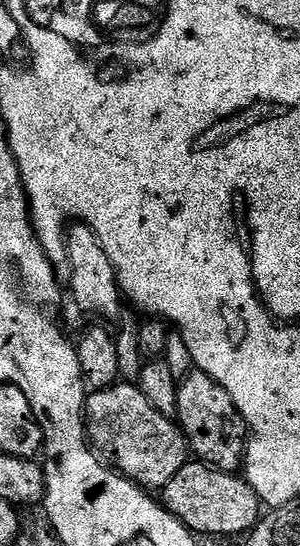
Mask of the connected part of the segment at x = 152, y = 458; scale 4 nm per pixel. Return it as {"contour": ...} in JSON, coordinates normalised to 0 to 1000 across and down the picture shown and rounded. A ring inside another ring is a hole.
{"contour":[[[397,701],[373,705],[360,712],[310,714],[287,731],[287,799],[310,821],[323,824],[343,839],[360,841],[363,850],[390,859],[410,874],[423,874],[430,881],[443,881],[450,888],[470,888],[490,899],[533,899],[560,885],[560,877],[573,877],[573,870],[587,870],[587,863],[600,863],[600,855],[613,855],[627,839],[637,835],[633,819],[620,811],[620,799],[607,795],[607,788],[583,766],[550,764],[507,745],[507,738],[493,738],[493,723],[480,723],[457,703]]]}

